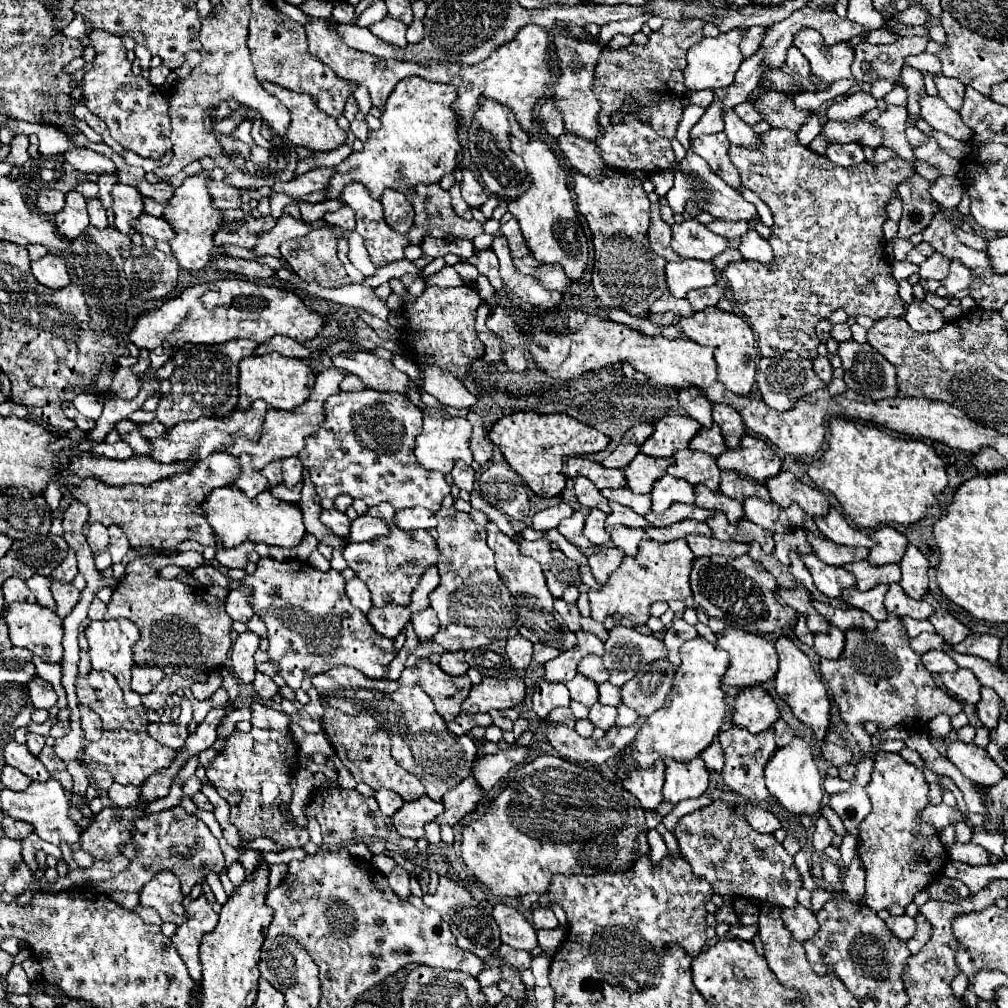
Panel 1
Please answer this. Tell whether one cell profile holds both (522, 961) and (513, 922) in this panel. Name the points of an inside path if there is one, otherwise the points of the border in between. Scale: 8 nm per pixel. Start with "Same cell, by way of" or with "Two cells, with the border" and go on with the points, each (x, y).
Two cells, with the border (502, 943), (509, 944), (509, 946), (512, 946), (513, 948), (523, 949), (524, 951), (531, 951)

